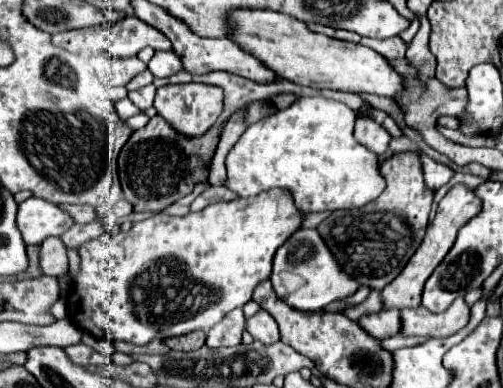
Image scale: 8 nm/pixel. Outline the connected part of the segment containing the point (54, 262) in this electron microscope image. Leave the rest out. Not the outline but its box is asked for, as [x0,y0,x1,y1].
[39,237,69,277]

